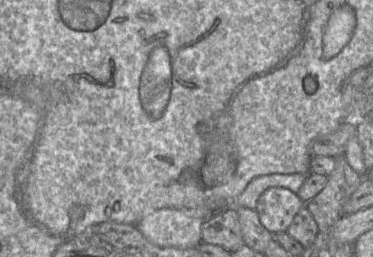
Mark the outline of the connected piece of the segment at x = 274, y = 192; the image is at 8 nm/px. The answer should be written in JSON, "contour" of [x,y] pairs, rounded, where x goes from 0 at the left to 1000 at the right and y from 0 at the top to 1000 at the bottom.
{"contour":[[[727,728],[694,767],[684,821],[702,879],[727,911],[767,903],[818,790],[775,735]]]}

